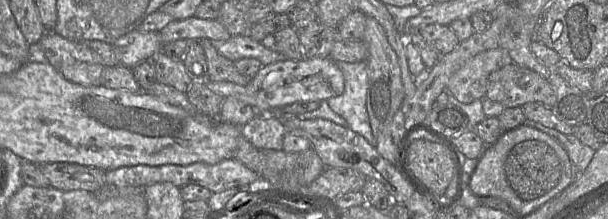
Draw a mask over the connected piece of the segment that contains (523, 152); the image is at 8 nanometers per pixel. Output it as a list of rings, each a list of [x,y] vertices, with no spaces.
[[[525,140],[507,154],[505,173],[511,188],[524,201],[537,199],[554,189],[561,178],[562,163],[555,151],[545,142]]]

